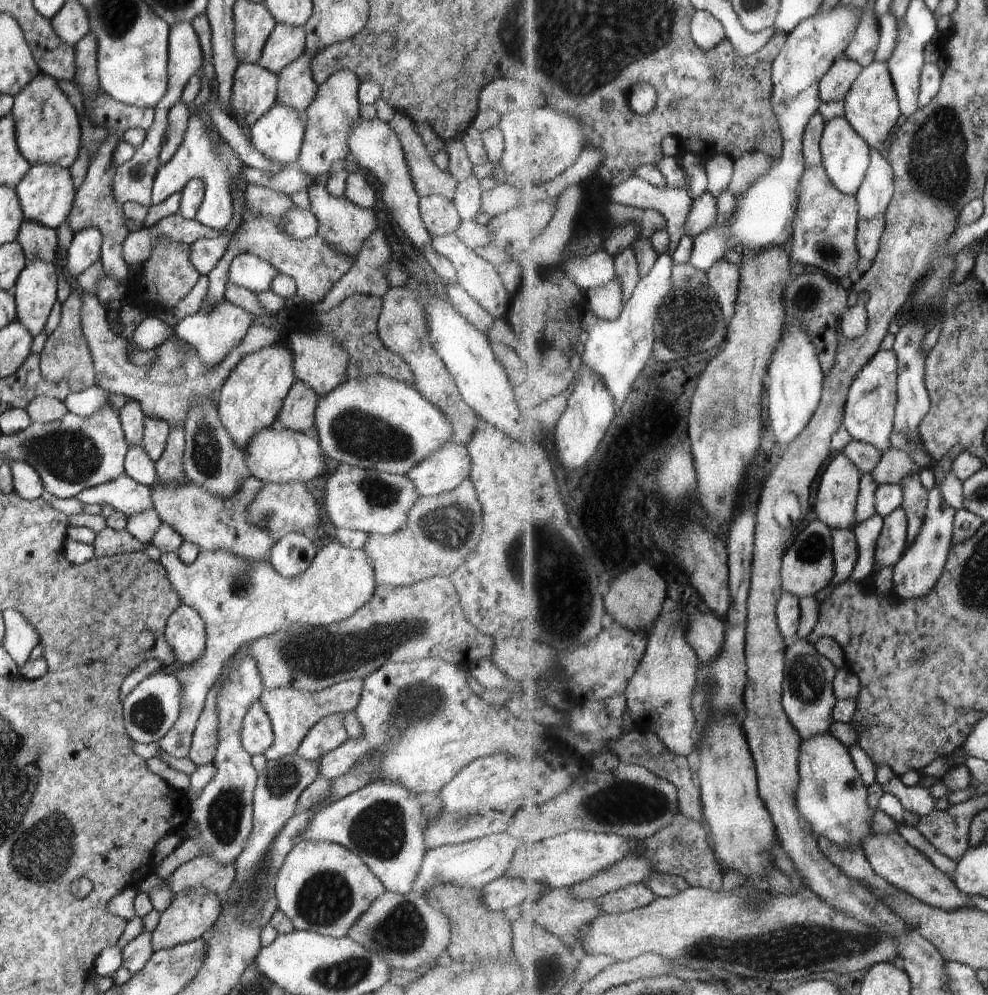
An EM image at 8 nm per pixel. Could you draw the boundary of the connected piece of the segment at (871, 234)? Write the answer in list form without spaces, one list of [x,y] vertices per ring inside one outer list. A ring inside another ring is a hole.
[[[884,214],[874,220],[861,218],[857,238],[860,260],[869,260],[874,263],[882,246],[882,238],[886,235],[886,228],[888,228],[888,220]]]

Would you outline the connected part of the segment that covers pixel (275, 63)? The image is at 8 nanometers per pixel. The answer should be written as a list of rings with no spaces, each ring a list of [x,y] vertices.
[[[277,24],[266,40],[258,64],[272,74],[279,75],[296,58],[305,52],[304,27]]]

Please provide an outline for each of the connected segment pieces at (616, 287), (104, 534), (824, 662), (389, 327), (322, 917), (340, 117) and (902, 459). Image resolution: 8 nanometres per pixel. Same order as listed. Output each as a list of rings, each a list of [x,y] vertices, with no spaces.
[[[616,280],[600,290],[590,289],[590,309],[607,323],[616,322],[622,316],[626,302],[624,302],[624,284]]]
[[[106,527],[102,532],[98,532],[92,548],[94,548],[95,559],[117,554],[142,552],[149,548],[149,544],[143,544],[126,529],[117,531]]]
[[[803,635],[796,644],[787,648],[786,658],[788,664],[786,664],[783,704],[790,720],[796,726],[796,730],[799,730],[803,742],[820,734],[828,734],[836,721],[834,710],[839,701],[835,690],[838,666],[818,650],[817,644],[810,642],[809,638]]]
[[[406,286],[389,287],[382,299],[383,305],[377,322],[380,342],[394,354],[400,355],[404,362],[410,366],[412,376],[414,376],[413,389],[420,392],[428,402],[432,402],[450,420],[450,424],[454,428],[452,441],[460,445],[468,444],[474,436],[474,430],[480,422],[480,417],[461,398],[460,392],[454,384],[454,377],[444,366],[444,362],[438,358],[434,348],[430,346],[426,312],[424,312],[424,306],[420,304],[416,292],[412,292]]]
[[[300,840],[288,852],[274,883],[278,908],[290,918],[294,931],[314,932],[330,938],[345,937],[352,924],[356,924],[356,920],[368,910],[368,906],[386,891],[382,881],[354,851],[338,844],[312,840]]]
[[[350,70],[334,72],[326,82],[318,85],[316,98],[306,110],[304,140],[296,164],[313,179],[326,177],[333,167],[339,166],[341,161],[350,154],[350,134],[362,120],[361,104],[358,102],[359,83],[356,74]]]
[[[896,446],[886,452],[882,462],[874,470],[874,478],[880,485],[903,484],[910,474],[921,473],[923,469],[912,460],[912,456]]]

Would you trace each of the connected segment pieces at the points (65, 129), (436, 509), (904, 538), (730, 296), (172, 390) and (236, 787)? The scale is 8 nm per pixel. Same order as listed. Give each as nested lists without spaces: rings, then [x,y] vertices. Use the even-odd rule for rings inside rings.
[[[38,73],[20,90],[20,94],[13,97],[11,115],[16,130],[16,146],[30,166],[58,164],[60,168],[68,169],[76,162],[82,148],[80,120],[55,78]],[[48,106],[54,110],[54,118],[50,120],[44,116],[44,110]]]
[[[470,479],[464,480],[454,490],[438,496],[418,496],[416,504],[408,512],[406,528],[382,536],[370,534],[364,544],[364,552],[372,562],[374,580],[382,586],[410,586],[427,578],[448,578],[458,566],[464,564],[480,542],[482,534],[482,506]]]
[[[904,507],[897,508],[885,518],[885,527],[880,536],[875,557],[882,568],[896,566],[908,548],[909,516]]]
[[[728,259],[722,260],[712,270],[709,270],[709,276],[710,284],[718,294],[718,300],[724,308],[726,322],[730,325],[738,312],[738,298],[740,298],[740,284],[742,282],[741,266]]]
[[[64,220],[62,226],[56,228],[58,245],[55,258],[60,256],[60,264],[54,263],[58,280],[61,277],[65,280],[70,289],[70,294],[78,294],[82,296],[82,306],[80,306],[80,322],[82,322],[82,334],[88,342],[92,360],[94,360],[94,378],[96,378],[96,387],[108,394],[122,394],[129,396],[133,400],[139,402],[142,412],[150,418],[160,418],[168,424],[169,428],[184,429],[184,422],[188,418],[190,406],[194,400],[198,400],[200,396],[214,400],[216,405],[222,390],[222,384],[226,382],[228,374],[238,366],[240,360],[244,360],[248,354],[262,350],[266,346],[272,346],[280,340],[279,334],[272,328],[262,326],[260,324],[250,324],[244,340],[230,352],[226,354],[226,360],[212,368],[206,366],[200,360],[200,354],[194,346],[180,336],[176,336],[176,332],[172,332],[172,336],[156,348],[156,360],[152,366],[136,366],[128,362],[126,352],[124,352],[124,339],[116,336],[106,324],[105,316],[107,310],[100,306],[96,297],[88,293],[78,281],[78,276],[70,274],[70,266],[68,266],[68,247],[73,238],[72,230],[68,226],[68,220]]]
[[[250,644],[240,646],[235,652],[238,660],[234,660],[228,672],[220,680],[220,690],[216,698],[218,710],[218,744],[213,760],[216,774],[202,790],[201,795],[194,801],[186,802],[184,810],[187,817],[194,820],[200,829],[198,840],[188,840],[180,843],[170,856],[161,860],[160,866],[154,873],[157,877],[166,878],[176,868],[198,856],[212,856],[214,860],[226,864],[235,864],[242,854],[248,836],[253,827],[253,794],[258,778],[258,772],[252,766],[250,754],[244,750],[240,730],[243,725],[244,714],[254,702],[258,701],[264,682],[260,678],[256,660],[246,652]]]

